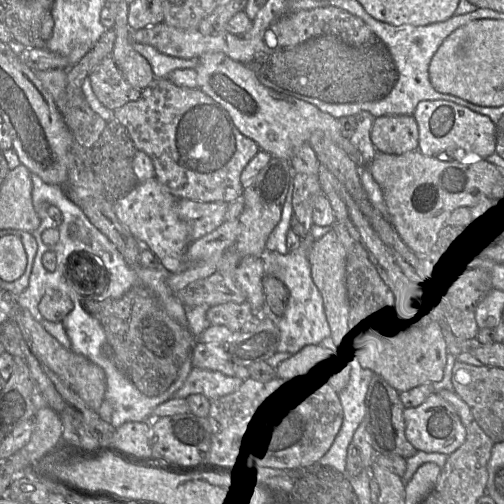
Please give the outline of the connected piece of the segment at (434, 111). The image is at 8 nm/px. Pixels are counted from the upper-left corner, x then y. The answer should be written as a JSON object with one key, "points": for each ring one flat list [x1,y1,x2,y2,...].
{"points":[[423,100,413,117,419,129,418,150,426,156,450,159,451,150,465,150,470,159,486,159,496,153,496,124,486,115,447,100]]}

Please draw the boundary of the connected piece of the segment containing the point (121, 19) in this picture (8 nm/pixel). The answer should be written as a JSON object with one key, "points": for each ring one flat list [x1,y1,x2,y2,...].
{"points":[[107,2,114,20,116,39,110,56,122,72,127,83,142,91,154,79,149,62,134,50,127,23,128,4,125,2]]}

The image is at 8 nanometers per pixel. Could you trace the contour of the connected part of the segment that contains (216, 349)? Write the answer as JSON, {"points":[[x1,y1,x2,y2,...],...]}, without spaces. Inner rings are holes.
{"points":[[197,341,192,351,192,366,242,380,249,377,248,367,232,363,225,348,219,344]]}

